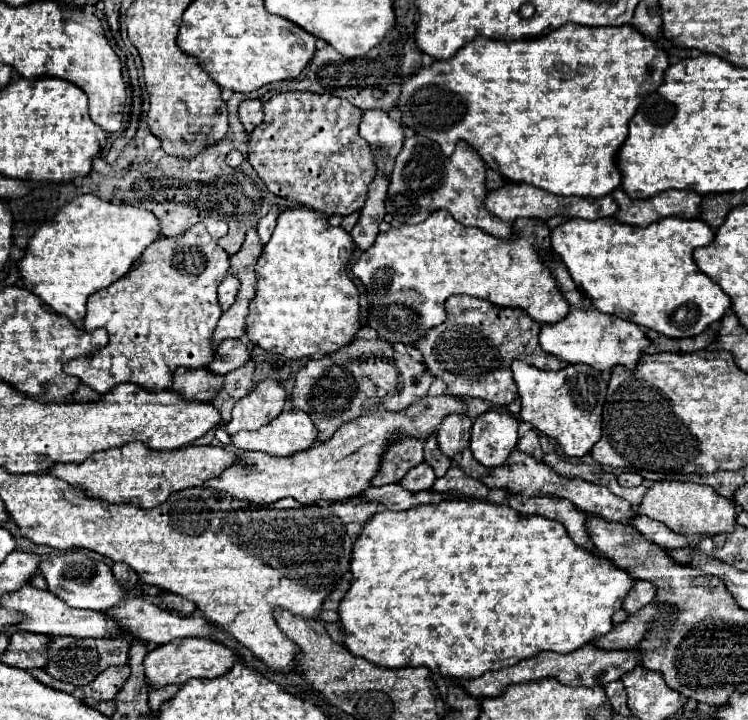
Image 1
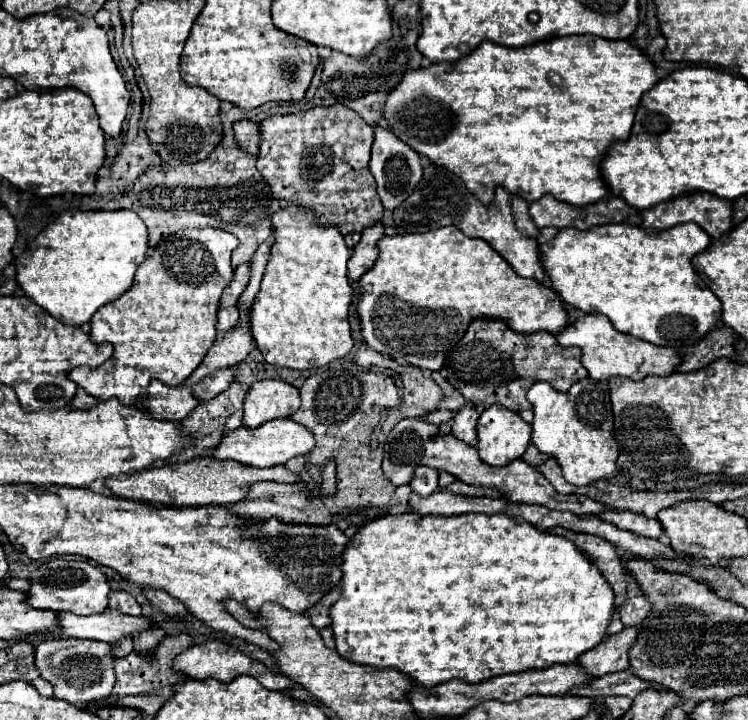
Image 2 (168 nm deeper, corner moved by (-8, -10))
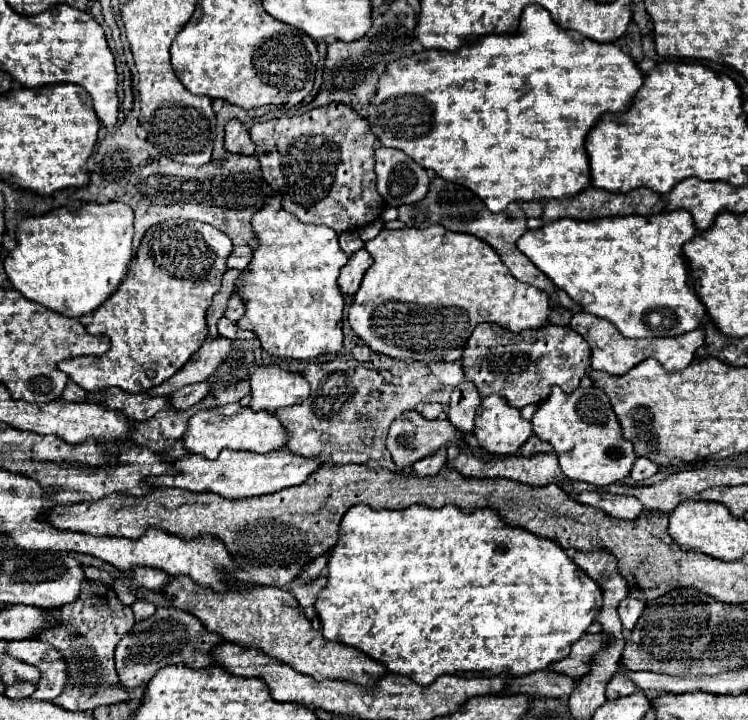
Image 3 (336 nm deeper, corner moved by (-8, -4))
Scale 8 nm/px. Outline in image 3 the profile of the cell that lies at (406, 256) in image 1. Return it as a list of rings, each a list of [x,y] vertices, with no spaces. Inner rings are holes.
[[[432,225],[428,229],[382,229],[378,237],[366,243],[374,265],[364,273],[362,285],[354,295],[348,311],[348,323],[354,333],[376,353],[398,361],[456,361],[478,323],[490,321],[504,329],[520,333],[524,329],[538,329],[550,317],[548,295],[536,287],[520,283],[506,269],[498,253],[482,239],[466,233],[454,233],[446,227]]]

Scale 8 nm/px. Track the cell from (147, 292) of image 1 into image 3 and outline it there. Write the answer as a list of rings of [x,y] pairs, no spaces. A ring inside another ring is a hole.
[[[170,219],[170,221],[164,221],[160,225],[154,225],[154,229],[150,229],[146,233],[146,237],[142,239],[138,251],[136,251],[136,257],[130,265],[130,273],[126,275],[126,279],[120,283],[120,287],[116,289],[116,293],[106,299],[92,315],[92,323],[86,327],[90,333],[96,333],[96,335],[108,335],[110,337],[110,351],[104,353],[102,357],[78,357],[78,359],[68,359],[68,361],[60,361],[58,363],[58,369],[62,369],[74,383],[82,385],[82,389],[86,389],[88,393],[100,393],[100,391],[106,391],[108,387],[120,387],[124,391],[130,391],[130,393],[140,393],[140,391],[148,391],[148,387],[154,387],[154,385],[160,385],[162,381],[168,381],[178,369],[182,369],[182,365],[186,365],[186,361],[202,347],[202,343],[206,341],[208,337],[208,325],[206,325],[206,311],[212,303],[212,297],[214,293],[220,289],[220,281],[222,281],[222,275],[226,271],[226,259],[230,257],[232,253],[232,241],[230,237],[226,237],[220,229],[208,225],[208,223],[200,223],[200,221],[186,221],[186,219]]]

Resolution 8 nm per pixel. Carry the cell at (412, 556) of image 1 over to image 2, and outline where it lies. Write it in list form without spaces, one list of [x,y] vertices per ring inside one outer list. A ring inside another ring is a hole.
[[[416,513],[402,515],[382,515],[372,521],[366,521],[358,527],[358,531],[350,537],[344,553],[342,553],[342,595],[330,607],[332,617],[332,633],[336,641],[336,651],[354,663],[370,665],[370,667],[394,667],[404,671],[416,683],[424,687],[434,687],[438,683],[446,683],[450,679],[462,679],[468,683],[480,683],[482,679],[492,679],[504,673],[522,673],[530,669],[546,669],[550,665],[570,665],[578,659],[578,655],[586,653],[594,645],[598,645],[606,627],[614,615],[614,591],[598,573],[598,569],[580,553],[576,547],[560,539],[558,535],[544,533],[534,525],[514,519],[502,513],[482,515],[482,513],[462,513],[456,517],[422,517]]]

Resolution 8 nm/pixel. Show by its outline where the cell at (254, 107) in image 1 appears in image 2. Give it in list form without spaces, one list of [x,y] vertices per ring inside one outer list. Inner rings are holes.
[[[238,121],[234,123],[234,135],[238,141],[238,147],[250,155],[258,155],[258,143],[260,143],[260,131],[258,123],[254,121]]]

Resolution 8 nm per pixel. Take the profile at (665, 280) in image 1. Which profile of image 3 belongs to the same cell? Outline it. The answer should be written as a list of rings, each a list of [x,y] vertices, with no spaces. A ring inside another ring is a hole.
[[[684,209],[592,221],[558,219],[518,239],[518,249],[586,313],[614,323],[632,339],[674,337],[698,329],[706,309],[688,281],[682,247],[696,235]]]

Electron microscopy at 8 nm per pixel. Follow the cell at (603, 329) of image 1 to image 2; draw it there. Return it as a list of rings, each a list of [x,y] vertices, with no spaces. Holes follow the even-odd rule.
[[[584,315],[576,319],[558,335],[562,347],[582,347],[582,365],[588,369],[590,377],[596,381],[606,381],[610,377],[628,377],[632,381],[642,381],[646,375],[670,375],[680,365],[680,355],[676,349],[658,347],[632,335],[622,335],[614,331],[612,323],[604,315]]]

